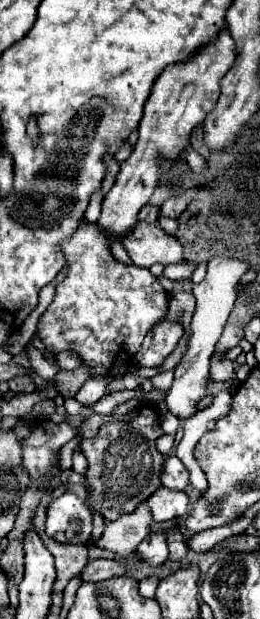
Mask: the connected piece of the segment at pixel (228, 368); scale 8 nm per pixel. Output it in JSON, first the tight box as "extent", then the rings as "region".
{"extent":[209,353,235,385],"region":[[[213,353],[211,369],[209,369],[209,379],[211,379],[211,381],[223,381],[223,383],[235,385],[235,369],[233,369],[233,361],[225,359],[223,353]]]}

